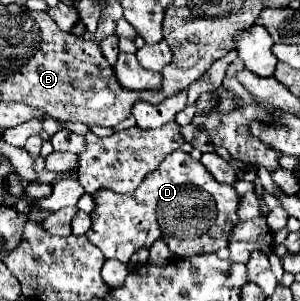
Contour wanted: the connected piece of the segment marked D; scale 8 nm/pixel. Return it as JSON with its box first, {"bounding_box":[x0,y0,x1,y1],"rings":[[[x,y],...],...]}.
{"bounding_box":[87,150,241,264],"rings":[[[177,150],[165,156],[159,168],[137,186],[137,192],[117,194],[113,190],[101,190],[95,194],[93,226],[87,238],[105,258],[115,258],[125,264],[139,248],[149,248],[157,238],[165,240],[169,250],[179,258],[217,252],[229,244],[229,232],[237,224],[237,208],[241,202],[233,186],[225,186],[225,202],[213,202],[221,194],[221,188],[201,162]]]}

